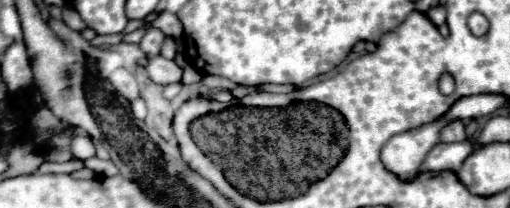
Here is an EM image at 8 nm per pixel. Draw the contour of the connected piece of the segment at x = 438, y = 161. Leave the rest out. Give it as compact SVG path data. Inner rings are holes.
M470 139L460 141L460 143L438 143L434 145L434 149L430 149L430 153L426 155L426 159L420 165L418 173L424 171L458 171L464 163L464 159L472 153L474 143Z

